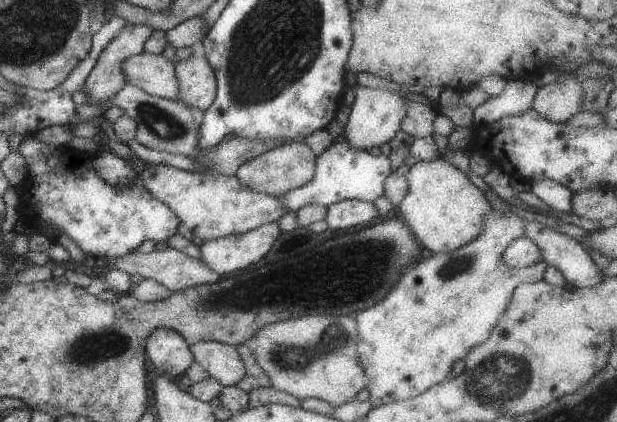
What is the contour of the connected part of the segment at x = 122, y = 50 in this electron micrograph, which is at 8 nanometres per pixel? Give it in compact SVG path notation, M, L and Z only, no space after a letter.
M127 22L121 32L107 42L82 85L89 98L89 105L100 105L115 96L115 92L125 83L123 62L132 55L143 52L143 44L151 32L153 28L145 24Z

